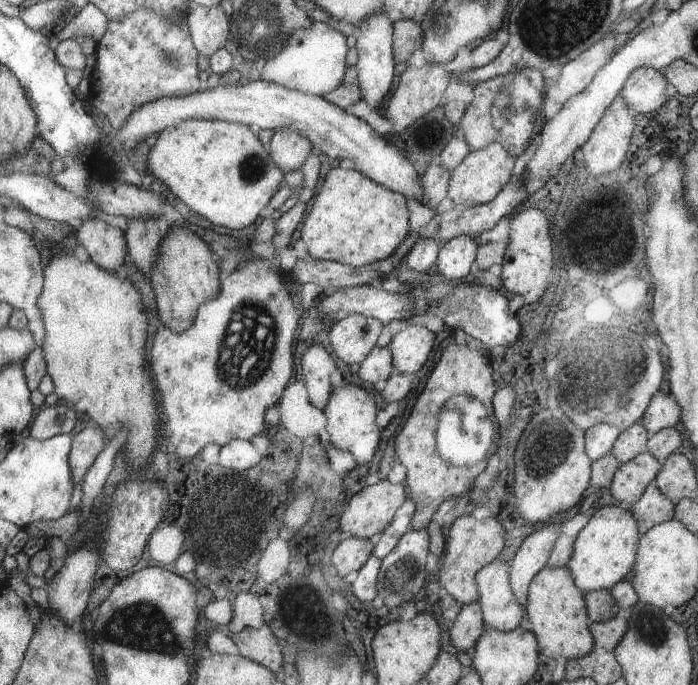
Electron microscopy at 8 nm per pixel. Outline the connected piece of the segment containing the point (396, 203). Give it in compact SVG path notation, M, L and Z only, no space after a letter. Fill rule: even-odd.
M345 168L331 170L301 230L301 240L307 246L309 258L317 262L341 262L355 268L387 260L397 254L411 236L407 200L405 194L371 180L363 172Z

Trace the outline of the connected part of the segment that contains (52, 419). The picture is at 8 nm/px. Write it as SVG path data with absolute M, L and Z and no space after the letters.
M63 402L41 410L31 426L31 436L45 442L45 440L51 440L55 436L71 434L71 430L75 428L75 420L77 420L75 412L77 410L69 408Z

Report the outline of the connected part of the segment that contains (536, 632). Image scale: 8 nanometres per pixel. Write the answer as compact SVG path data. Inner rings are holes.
M543 568L529 582L527 590L527 628L537 638L537 650L547 658L565 658L579 660L593 652L593 634L591 624L613 620L621 608L615 604L615 598L609 590L583 594L569 574L567 568Z

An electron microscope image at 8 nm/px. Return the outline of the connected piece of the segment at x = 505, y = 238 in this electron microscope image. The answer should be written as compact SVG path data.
M511 216L503 218L497 228L489 234L491 238L487 240L487 244L479 246L479 256L477 256L477 266L483 270L489 270L489 266L493 264L505 264L505 256L511 244Z

